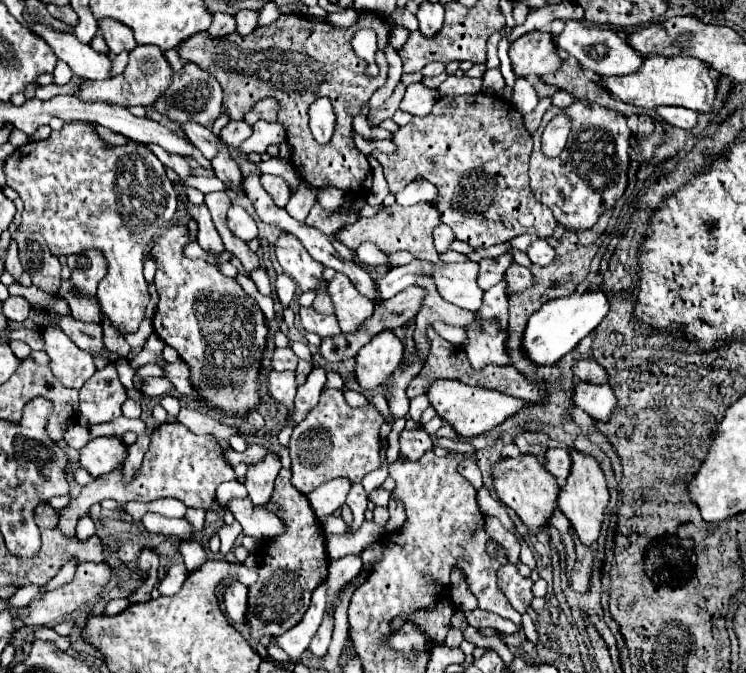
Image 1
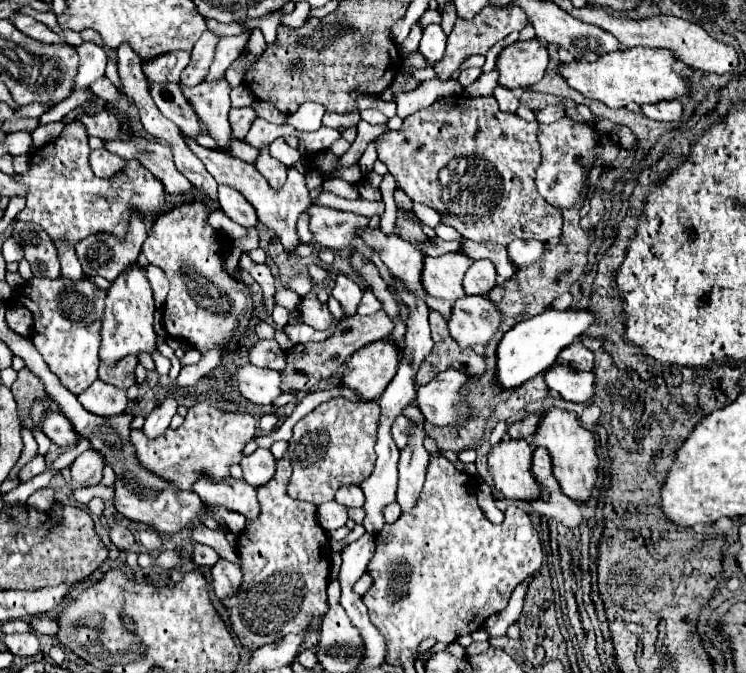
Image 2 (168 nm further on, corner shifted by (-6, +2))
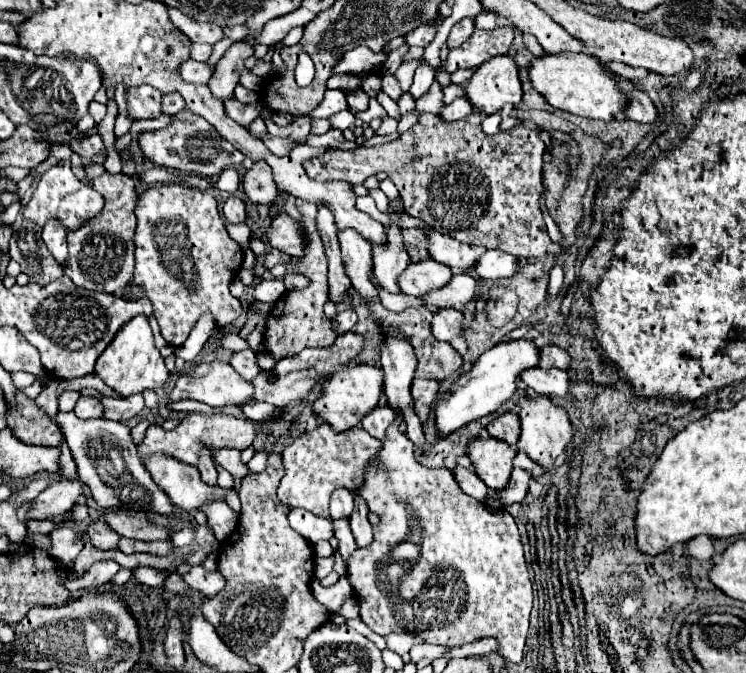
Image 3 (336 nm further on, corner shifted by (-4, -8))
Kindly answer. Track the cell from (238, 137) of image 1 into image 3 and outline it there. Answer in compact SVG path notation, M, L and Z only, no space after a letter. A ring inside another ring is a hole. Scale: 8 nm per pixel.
M227 98L227 102L223 102L225 112L229 118L233 118L235 122L239 122L241 126L249 126L257 116L261 116L261 106L259 104L241 104L235 98Z

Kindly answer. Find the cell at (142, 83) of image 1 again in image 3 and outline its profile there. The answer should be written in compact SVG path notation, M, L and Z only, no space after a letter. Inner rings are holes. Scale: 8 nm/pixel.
M187 60L181 64L179 74L185 82L197 82L197 84L207 84L209 78L213 76L213 66L205 64L205 62L195 62L195 60Z

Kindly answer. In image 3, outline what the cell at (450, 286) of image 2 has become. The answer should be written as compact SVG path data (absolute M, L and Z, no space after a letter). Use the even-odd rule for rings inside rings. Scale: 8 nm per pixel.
M419 260L411 262L403 274L399 276L399 290L409 296L421 296L431 288L441 288L451 280L451 268L433 262L433 260Z

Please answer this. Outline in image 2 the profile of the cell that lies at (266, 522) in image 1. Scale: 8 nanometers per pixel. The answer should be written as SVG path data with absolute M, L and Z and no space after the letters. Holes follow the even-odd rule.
M201 478L193 490L207 506L225 506L229 512L239 512L247 520L255 520L261 514L261 506L257 504L257 492L245 480L227 478L221 482L213 482Z

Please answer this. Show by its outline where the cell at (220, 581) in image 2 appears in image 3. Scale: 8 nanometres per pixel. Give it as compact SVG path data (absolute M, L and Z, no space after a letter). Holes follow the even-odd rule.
M193 566L193 568L183 576L183 580L189 584L189 588L199 590L199 592L205 594L205 596L215 596L215 594L219 594L219 592L223 590L223 586L225 586L225 580L223 580L223 576L221 576L219 572L211 572L211 570L203 568L203 566Z

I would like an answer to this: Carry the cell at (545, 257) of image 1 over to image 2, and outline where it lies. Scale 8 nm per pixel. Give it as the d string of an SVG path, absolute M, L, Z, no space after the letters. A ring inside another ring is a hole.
M513 240L507 246L507 252L509 252L511 262L517 268L523 268L523 266L529 266L529 264L537 262L543 256L545 244L541 244L539 240Z

